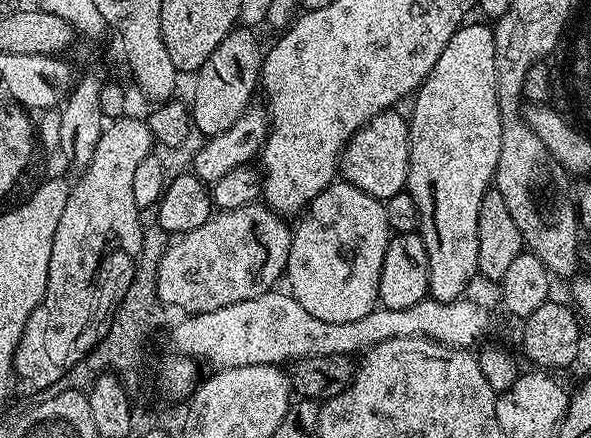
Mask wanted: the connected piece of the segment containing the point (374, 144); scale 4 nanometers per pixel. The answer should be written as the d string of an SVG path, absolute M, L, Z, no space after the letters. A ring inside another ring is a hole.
M394 111L374 115L374 119L367 121L348 140L339 168L343 180L379 201L389 201L394 195L405 192L408 183L408 121Z

